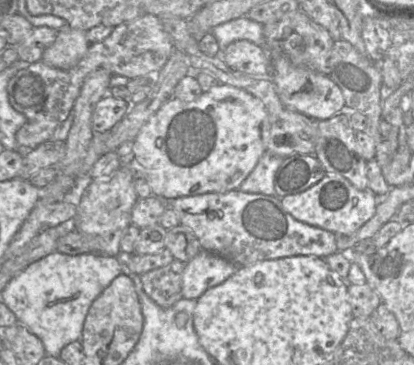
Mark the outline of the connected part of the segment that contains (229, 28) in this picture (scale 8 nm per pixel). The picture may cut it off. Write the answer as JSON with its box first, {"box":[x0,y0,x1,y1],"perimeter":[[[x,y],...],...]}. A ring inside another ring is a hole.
{"box":[210,16,266,52],"perimeter":[[[247,16],[217,25],[212,28],[210,33],[216,38],[220,52],[225,50],[229,44],[239,40],[247,40],[259,47],[266,48],[263,25]]]}

